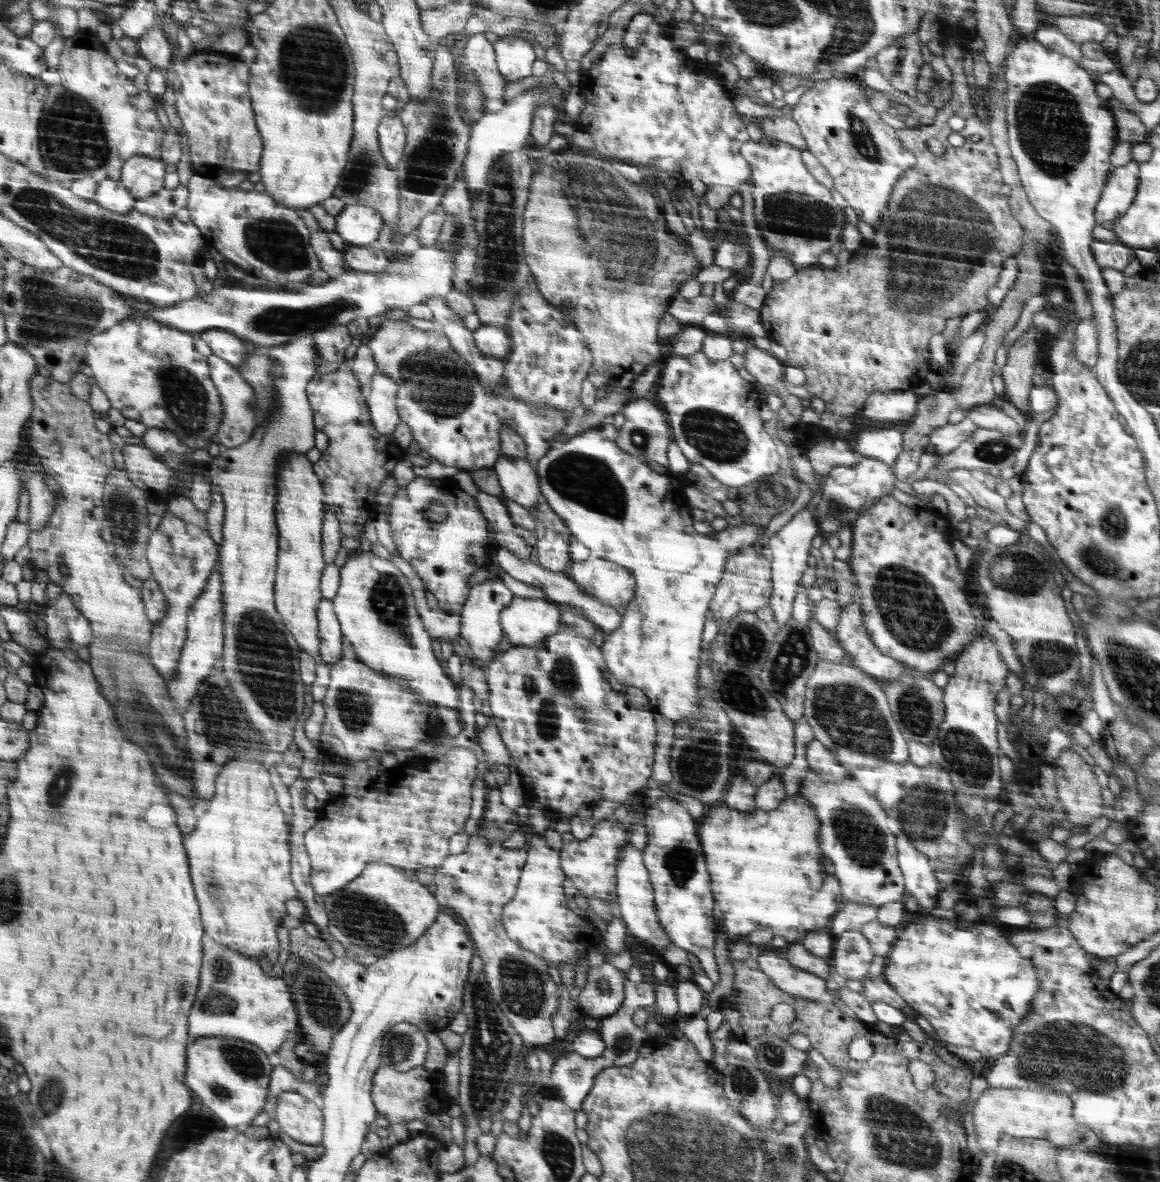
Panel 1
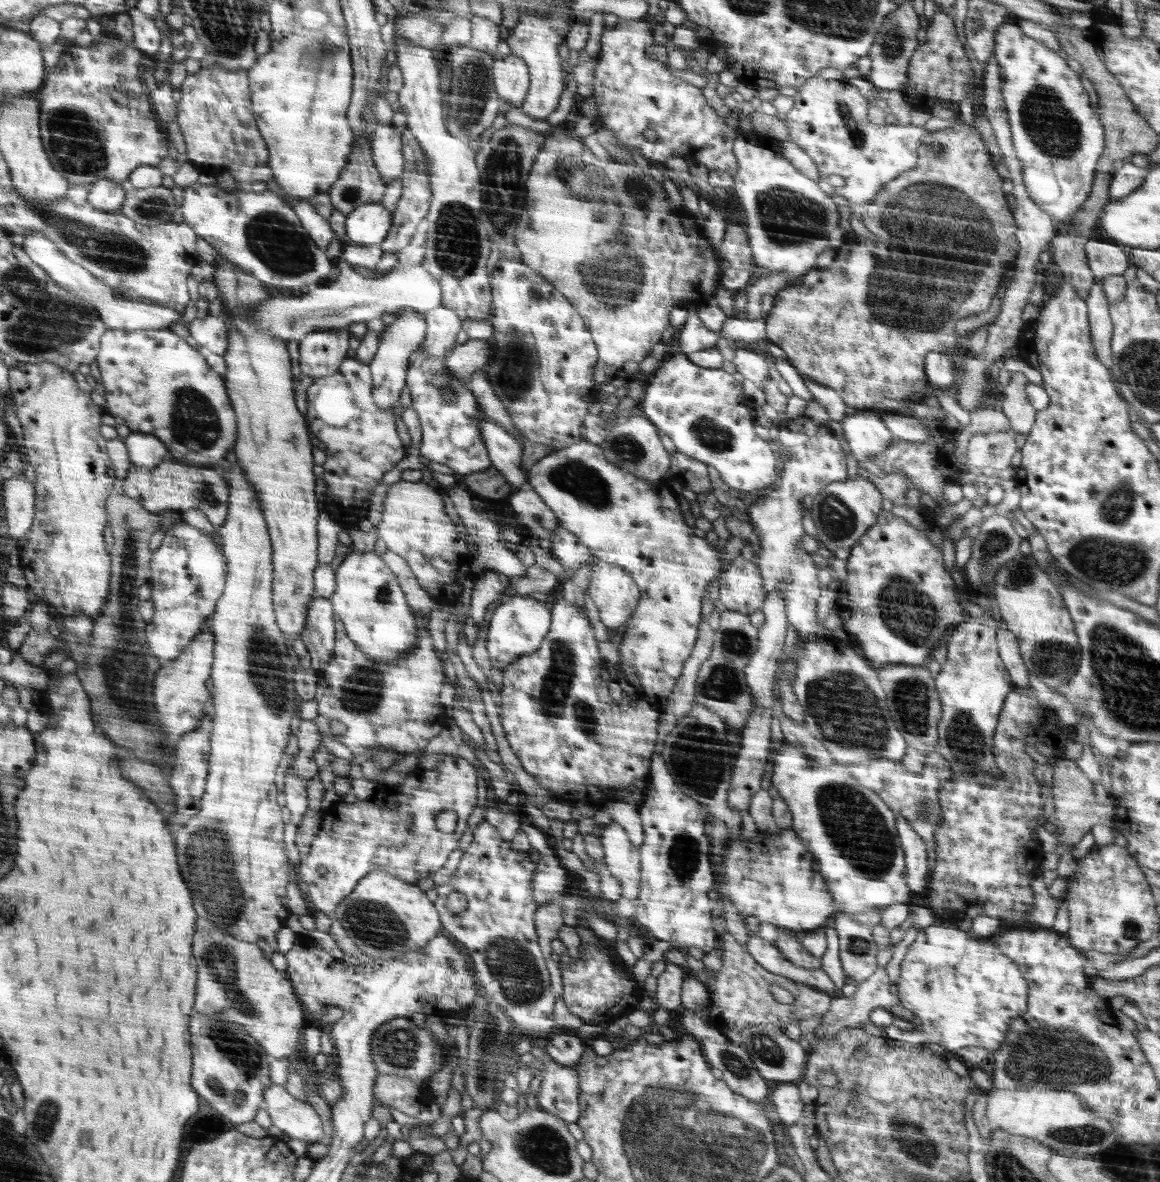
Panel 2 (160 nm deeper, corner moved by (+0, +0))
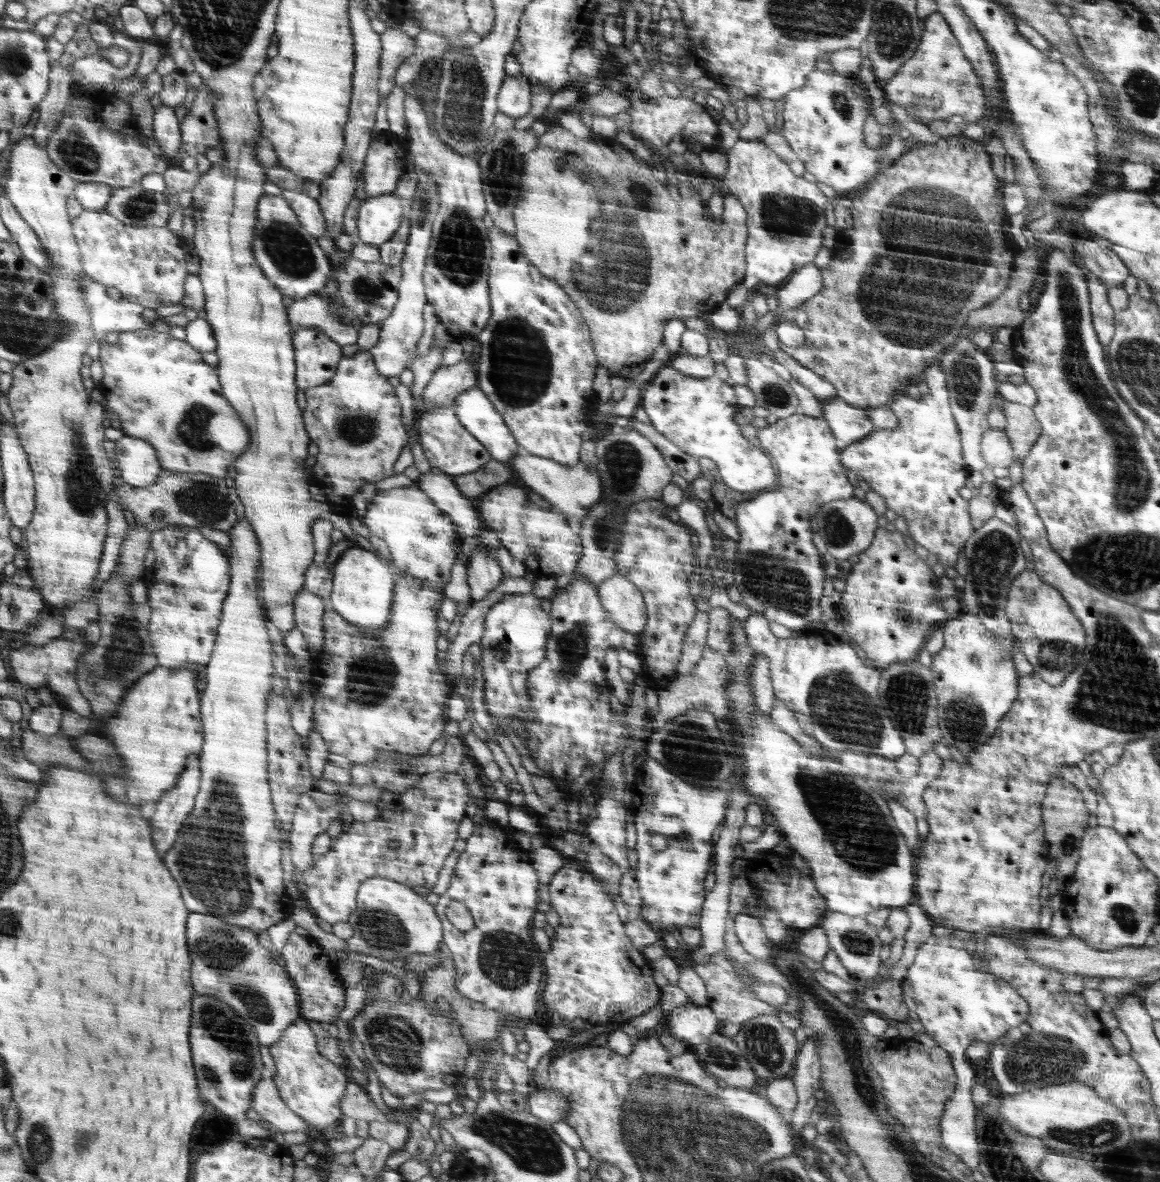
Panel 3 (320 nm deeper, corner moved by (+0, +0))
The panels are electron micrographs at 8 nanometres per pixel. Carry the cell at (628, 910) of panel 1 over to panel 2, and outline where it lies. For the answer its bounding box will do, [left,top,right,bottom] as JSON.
[597,821,641,901]

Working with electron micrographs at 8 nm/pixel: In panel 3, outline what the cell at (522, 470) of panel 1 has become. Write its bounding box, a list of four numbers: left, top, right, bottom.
[453,387,521,463]

